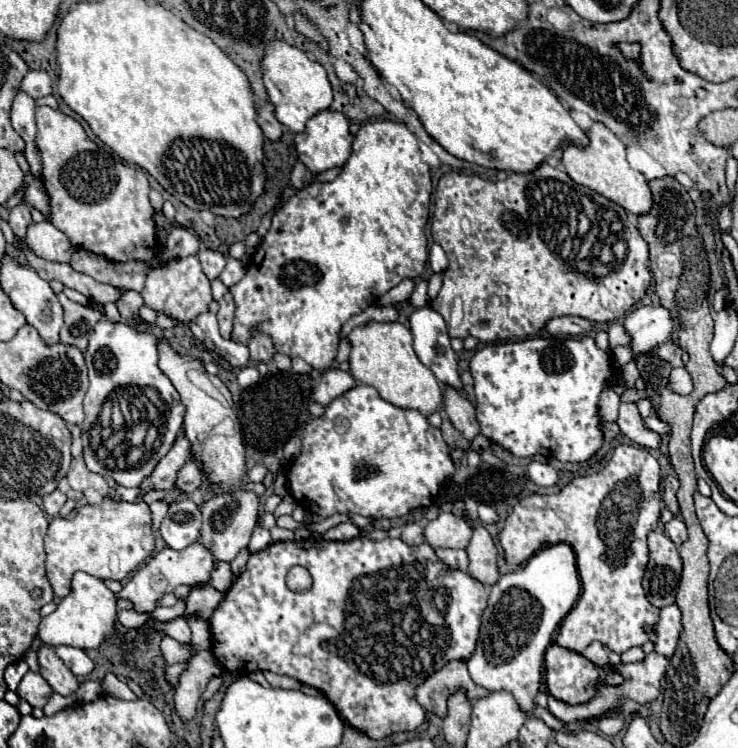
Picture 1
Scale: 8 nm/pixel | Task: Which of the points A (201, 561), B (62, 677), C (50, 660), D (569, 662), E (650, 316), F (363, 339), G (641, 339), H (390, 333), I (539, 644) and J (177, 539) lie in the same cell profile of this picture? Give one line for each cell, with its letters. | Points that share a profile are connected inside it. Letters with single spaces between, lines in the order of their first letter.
A
B C
D
E G
F H
I
J

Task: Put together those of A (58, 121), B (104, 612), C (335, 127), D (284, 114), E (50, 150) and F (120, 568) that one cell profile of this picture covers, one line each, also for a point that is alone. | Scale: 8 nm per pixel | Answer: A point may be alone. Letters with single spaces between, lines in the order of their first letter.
A E
B
C
D
F

